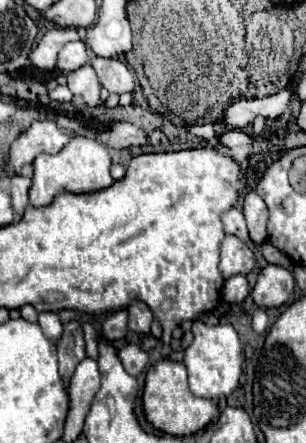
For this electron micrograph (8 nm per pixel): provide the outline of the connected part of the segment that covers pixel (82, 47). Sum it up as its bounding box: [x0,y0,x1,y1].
[56,40,88,72]

